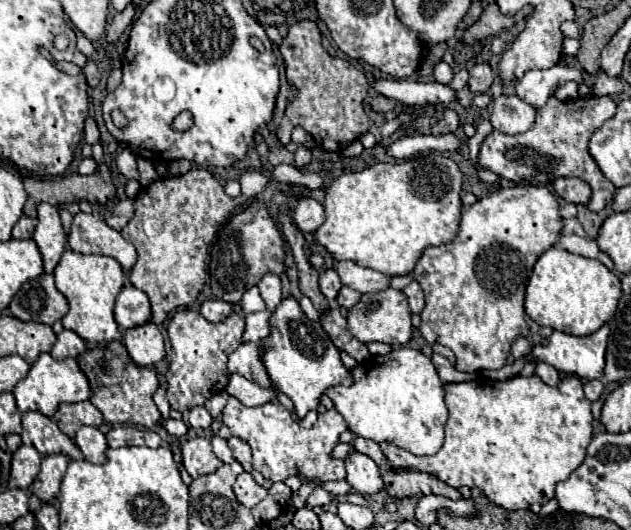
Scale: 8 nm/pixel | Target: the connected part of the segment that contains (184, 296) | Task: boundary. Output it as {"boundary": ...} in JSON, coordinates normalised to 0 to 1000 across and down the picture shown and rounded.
{"boundary":[[[304,317],[288,332],[254,336],[222,358],[212,411],[193,430],[193,445],[216,464],[219,491],[206,509],[206,532],[235,555],[247,611],[257,611],[276,581],[298,577],[314,562],[326,532],[326,483],[342,434],[377,385],[406,374],[422,347],[425,336],[412,325],[390,325],[384,328],[384,370],[365,374],[333,325]]]}

